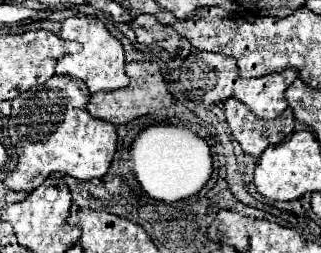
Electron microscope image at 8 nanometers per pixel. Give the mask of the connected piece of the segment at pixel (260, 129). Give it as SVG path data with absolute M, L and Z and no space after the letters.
M228 99L224 105L226 121L234 139L252 157L260 157L268 145L282 143L294 131L292 107L286 107L280 117L266 121L256 117L244 103L236 99Z

